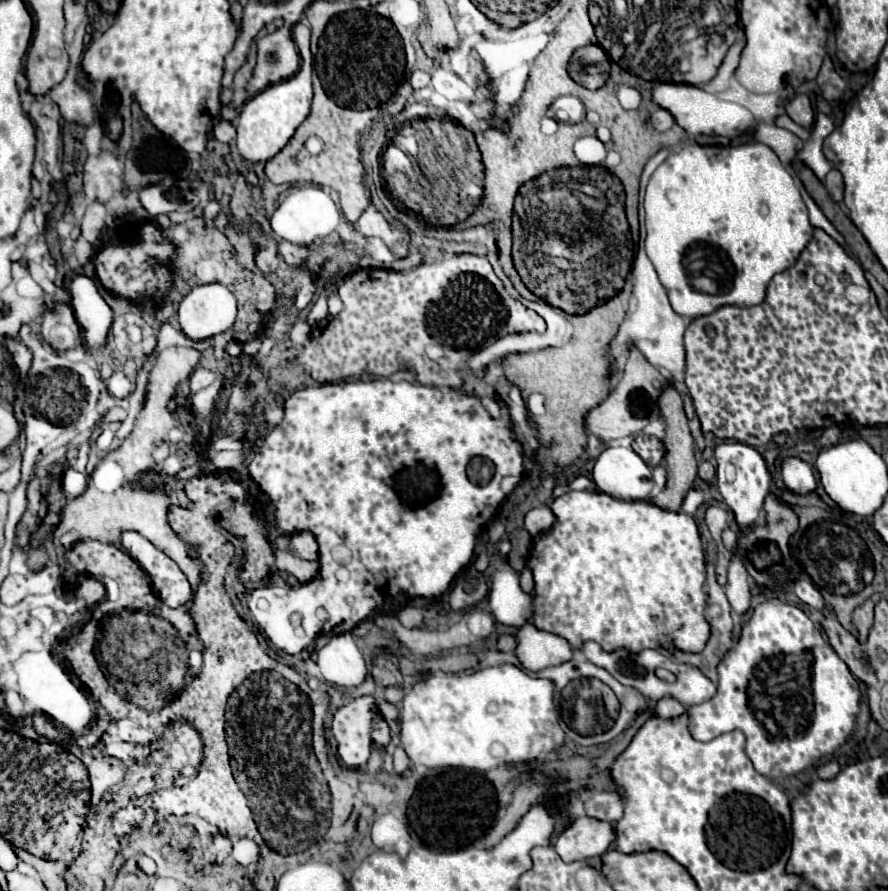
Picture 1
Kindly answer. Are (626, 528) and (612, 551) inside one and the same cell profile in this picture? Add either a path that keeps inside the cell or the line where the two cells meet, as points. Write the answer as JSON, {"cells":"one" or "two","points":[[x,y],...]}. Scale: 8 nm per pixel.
{"cells":"one","points":[[606,551]]}

